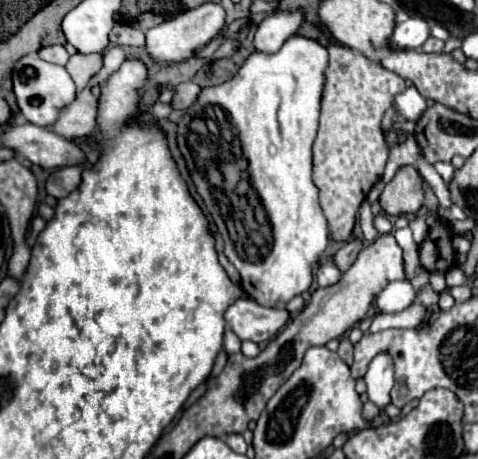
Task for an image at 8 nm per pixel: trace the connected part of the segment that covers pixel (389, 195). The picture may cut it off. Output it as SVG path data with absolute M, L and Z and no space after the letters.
M403 167L385 185L381 193L381 207L387 215L417 213L423 205L423 181L413 167Z

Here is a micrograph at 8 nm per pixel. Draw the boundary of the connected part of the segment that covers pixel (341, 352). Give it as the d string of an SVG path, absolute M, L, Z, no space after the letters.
M345 337L345 339L341 339L339 349L337 349L337 355L339 355L347 365L351 365L351 361L353 361L353 345L349 343L349 339L347 339L347 337Z

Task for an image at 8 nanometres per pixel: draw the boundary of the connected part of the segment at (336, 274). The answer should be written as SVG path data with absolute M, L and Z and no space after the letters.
M327 259L327 261L317 269L317 281L319 281L319 287L335 285L339 279L341 279L341 271L339 271L337 265L333 263L333 259Z

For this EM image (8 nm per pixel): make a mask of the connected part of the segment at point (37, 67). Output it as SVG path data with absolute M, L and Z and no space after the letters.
M37 53L25 55L13 69L13 91L19 105L19 113L33 125L47 127L57 121L59 111L75 99L75 83L65 67L43 61Z

